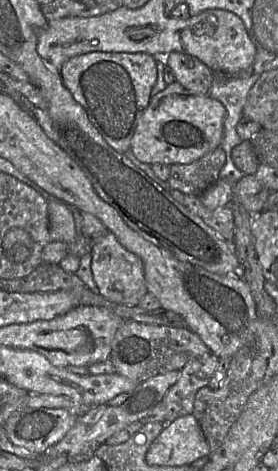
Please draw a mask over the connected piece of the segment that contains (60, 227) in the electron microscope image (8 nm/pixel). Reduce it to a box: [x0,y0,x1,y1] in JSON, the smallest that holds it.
[48,198,77,243]

